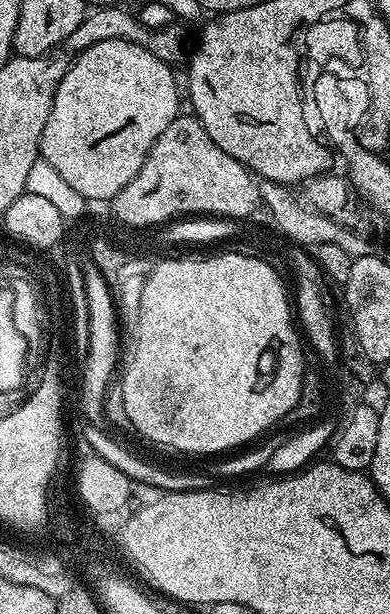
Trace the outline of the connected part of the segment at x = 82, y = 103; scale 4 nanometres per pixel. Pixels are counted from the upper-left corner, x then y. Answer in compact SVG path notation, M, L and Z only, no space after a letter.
M109 39L108 41L100 41L91 47L85 47L75 58L74 64L70 66L68 73L60 81L54 94L54 104L48 113L48 121L44 125L44 133L42 134L41 158L46 159L48 165L53 165L60 172L60 177L64 177L64 181L68 181L68 185L72 185L72 189L76 189L76 193L83 195L87 201L94 201L94 199L113 200L114 195L120 193L120 189L124 189L128 185L128 181L132 181L136 177L136 173L140 173L140 165L144 165L156 137L160 137L160 133L164 133L164 129L168 129L168 125L172 125L172 121L180 113L178 83L170 71L173 71L171 64L160 61L152 53L148 53L148 49L144 49L127 39Z

